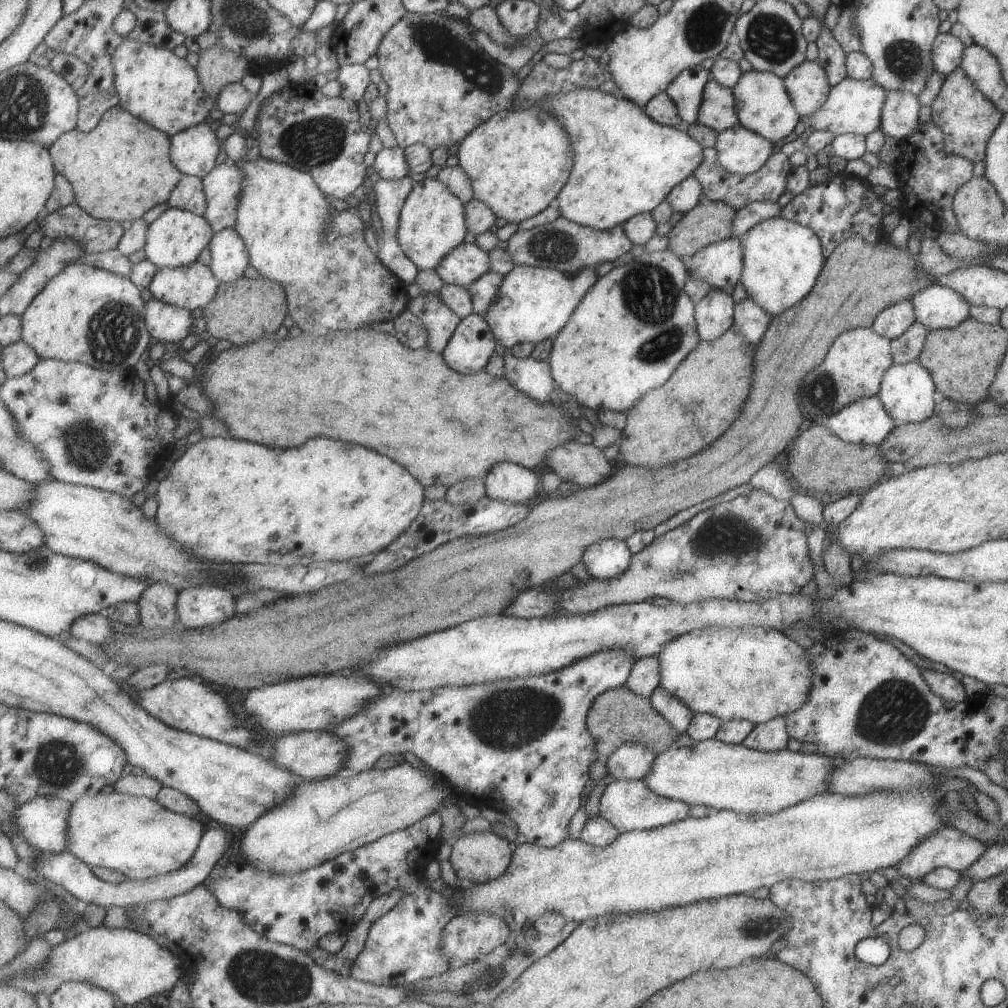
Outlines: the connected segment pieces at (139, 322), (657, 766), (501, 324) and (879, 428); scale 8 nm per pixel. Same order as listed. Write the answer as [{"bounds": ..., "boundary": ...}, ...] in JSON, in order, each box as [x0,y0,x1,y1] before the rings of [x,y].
[{"bounds":[23,263,155,371],"boundary":[[[73,263],[55,278],[51,278],[45,289],[35,296],[23,318],[23,338],[40,359],[60,359],[86,363],[97,370],[129,371],[155,341],[145,322],[145,302],[141,288],[130,278],[93,267],[89,264]]]},{"bounds":[641,739,840,814],"boundary":[[[707,739],[684,748],[670,748],[663,754],[657,755],[649,774],[641,778],[649,790],[664,798],[674,799],[688,806],[702,805],[716,811],[731,810],[742,814],[764,813],[773,814],[807,800],[811,796],[827,792],[827,778],[840,765],[836,758],[831,760],[826,755],[805,754],[805,752],[790,752],[787,748],[781,752],[763,752],[746,748],[745,746],[723,743],[714,739]]]},{"bounds":[480,265,596,349],"boundary":[[[514,265],[513,270],[509,270],[499,284],[499,297],[507,296],[509,306],[502,310],[496,302],[491,302],[487,314],[483,312],[480,316],[492,328],[495,341],[507,349],[522,343],[535,344],[549,338],[553,340],[565,326],[585,292],[596,282],[596,272],[596,268],[585,266],[575,274],[569,274],[554,269]]]},{"bounds":[823,396,897,445],"boundary":[[[877,396],[859,398],[823,423],[844,442],[879,445],[896,428],[897,422],[883,410]]]}]

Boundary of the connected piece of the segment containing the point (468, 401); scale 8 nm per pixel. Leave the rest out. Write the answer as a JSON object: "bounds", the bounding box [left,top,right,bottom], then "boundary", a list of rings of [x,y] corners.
{"bounds":[203,325,592,488],"boundary":[[[377,325],[351,330],[351,332],[343,330],[343,332],[335,332],[333,336],[315,336],[315,334],[303,332],[301,338],[261,338],[261,342],[253,342],[249,346],[225,350],[223,354],[219,354],[214,362],[207,364],[204,371],[203,386],[205,386],[205,394],[213,400],[213,406],[215,406],[213,417],[226,426],[229,431],[228,434],[233,439],[253,440],[253,442],[259,442],[259,444],[281,446],[281,448],[301,446],[309,438],[315,438],[315,436],[329,436],[329,438],[349,440],[349,442],[357,442],[357,444],[363,442],[363,446],[369,446],[373,450],[381,450],[381,454],[387,454],[393,460],[401,462],[423,484],[423,487],[439,484],[449,488],[459,481],[464,481],[465,478],[482,480],[488,474],[487,470],[501,462],[511,462],[533,470],[533,468],[545,462],[545,456],[547,456],[549,450],[553,450],[555,446],[559,446],[563,442],[573,441],[579,430],[586,429],[585,423],[592,417],[590,412],[580,407],[573,399],[570,402],[554,403],[552,401],[539,404],[539,402],[533,400],[533,396],[529,398],[521,390],[515,390],[515,386],[511,386],[503,376],[493,378],[485,370],[476,374],[469,374],[469,376],[457,374],[445,363],[444,356],[441,353],[433,352],[429,348],[408,348],[388,327]]]}

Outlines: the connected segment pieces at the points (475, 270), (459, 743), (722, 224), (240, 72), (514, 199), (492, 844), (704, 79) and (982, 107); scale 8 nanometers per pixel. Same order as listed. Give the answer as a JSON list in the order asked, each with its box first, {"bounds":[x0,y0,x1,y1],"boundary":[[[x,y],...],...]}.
[{"bounds":[436,242,492,286],"boundary":[[[461,242],[436,267],[437,276],[447,285],[469,286],[492,270],[487,251],[477,244]]]},{"bounds":[329,648,633,848],"boundary":[[[615,648],[614,650],[601,650],[601,652],[597,652],[596,654],[589,654],[585,658],[579,658],[579,660],[571,662],[568,666],[559,668],[559,670],[539,674],[538,676],[529,676],[528,678],[489,681],[467,685],[464,688],[443,686],[434,690],[407,692],[394,689],[390,694],[381,694],[377,700],[365,704],[355,716],[347,718],[345,722],[341,722],[335,728],[329,728],[329,731],[336,734],[337,738],[341,738],[349,746],[349,758],[347,758],[345,768],[357,772],[357,775],[373,770],[373,765],[381,756],[403,756],[405,753],[411,753],[413,756],[419,758],[425,766],[438,773],[440,778],[445,777],[446,782],[451,784],[452,792],[455,795],[465,799],[477,808],[487,807],[507,814],[510,820],[517,826],[517,832],[526,838],[526,842],[539,846],[539,848],[553,848],[553,846],[561,844],[565,838],[570,837],[568,833],[568,822],[581,805],[579,798],[581,798],[585,783],[590,779],[589,766],[595,760],[598,760],[597,754],[595,754],[595,741],[585,726],[587,712],[593,705],[593,700],[599,694],[602,694],[605,690],[625,685],[625,680],[629,676],[632,664],[633,658],[631,658],[629,652]]]},{"bounds":[666,198,735,259],"boundary":[[[702,198],[666,234],[669,240],[666,250],[679,256],[679,259],[686,259],[709,244],[730,238],[735,211],[725,202]]]},{"bounds":[195,45,252,102],"boundary":[[[213,45],[200,50],[199,62],[195,67],[201,78],[204,90],[217,102],[221,90],[233,83],[242,82],[252,72],[251,62],[245,56],[227,50],[225,46]]]},{"bounds":[456,105,573,224],"boundary":[[[533,105],[519,111],[503,110],[494,113],[461,142],[456,155],[458,166],[470,179],[472,198],[489,206],[496,218],[515,224],[535,216],[553,203],[565,185],[573,162],[571,144],[563,126],[553,116],[545,114],[545,110]]]},{"bounds":[449,832,513,884],"boundary":[[[471,832],[450,840],[449,862],[462,884],[485,884],[499,878],[507,870],[513,851],[510,843],[492,832]]]},{"bounds":[664,65,710,125],"boundary":[[[700,65],[685,68],[664,91],[681,121],[687,125],[697,123],[703,88],[710,79],[710,72]]]},{"bounds":[928,68,1002,164],"boundary":[[[955,68],[945,76],[939,94],[928,106],[931,107],[933,124],[943,134],[944,152],[947,155],[965,158],[973,164],[984,160],[987,140],[1001,122],[1002,113],[971,84],[961,68]]]}]

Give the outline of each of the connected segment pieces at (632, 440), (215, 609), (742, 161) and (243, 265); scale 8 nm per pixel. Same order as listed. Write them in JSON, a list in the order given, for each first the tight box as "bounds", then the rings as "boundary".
[{"bounds":[618,329,755,470],"boundary":[[[728,329],[719,338],[709,342],[698,342],[697,346],[685,360],[675,368],[675,372],[667,378],[659,388],[653,388],[641,396],[638,402],[626,413],[626,426],[620,432],[618,441],[621,459],[629,466],[639,466],[655,470],[665,465],[674,464],[689,458],[705,449],[716,440],[741,413],[743,402],[749,394],[751,370],[753,370],[752,354],[755,347],[750,347],[741,334]]]},{"bounds":[178,586,237,629],"boundary":[[[193,586],[178,596],[179,619],[191,629],[211,627],[236,616],[237,598],[221,586]]]},{"bounds":[716,125,774,176],"boundary":[[[740,125],[716,134],[717,162],[729,174],[747,176],[756,172],[772,154],[774,145]]]},{"bounds":[209,228,251,283],"boundary":[[[235,228],[215,233],[210,250],[212,263],[209,266],[221,283],[236,282],[251,266],[248,247]]]}]

